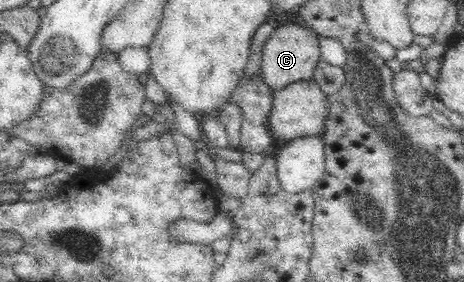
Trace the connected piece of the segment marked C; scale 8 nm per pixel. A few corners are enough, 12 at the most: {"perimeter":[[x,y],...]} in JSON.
{"perimeter":[[275,25],[259,71],[276,91],[311,79],[320,59],[315,29]]}

